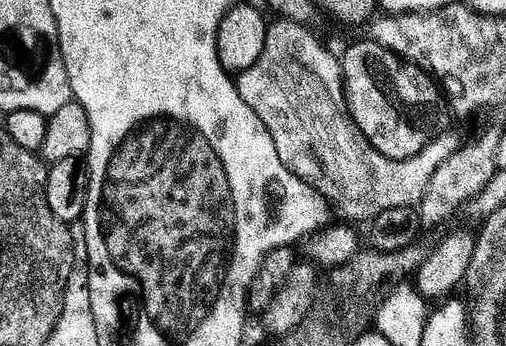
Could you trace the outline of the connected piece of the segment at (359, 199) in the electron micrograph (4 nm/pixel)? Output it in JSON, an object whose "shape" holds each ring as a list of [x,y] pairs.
{"shape":[[[286,19],[269,23],[263,57],[259,57],[259,61],[255,61],[251,69],[235,79],[243,101],[251,107],[255,117],[263,121],[267,133],[271,133],[271,141],[275,141],[275,149],[279,149],[283,165],[287,165],[287,169],[291,169],[291,173],[298,175],[304,183],[320,191],[336,210],[338,207],[342,220],[372,221],[379,217],[379,213],[387,213],[387,209],[417,207],[423,193],[427,193],[427,185],[431,185],[431,177],[435,177],[435,169],[439,169],[443,161],[450,159],[460,149],[462,136],[442,133],[415,157],[403,161],[383,157],[383,153],[375,150],[367,137],[363,137],[349,115],[349,106],[345,104],[345,81],[341,77],[340,58],[336,54],[333,56],[309,30],[302,23],[292,23]]]}

